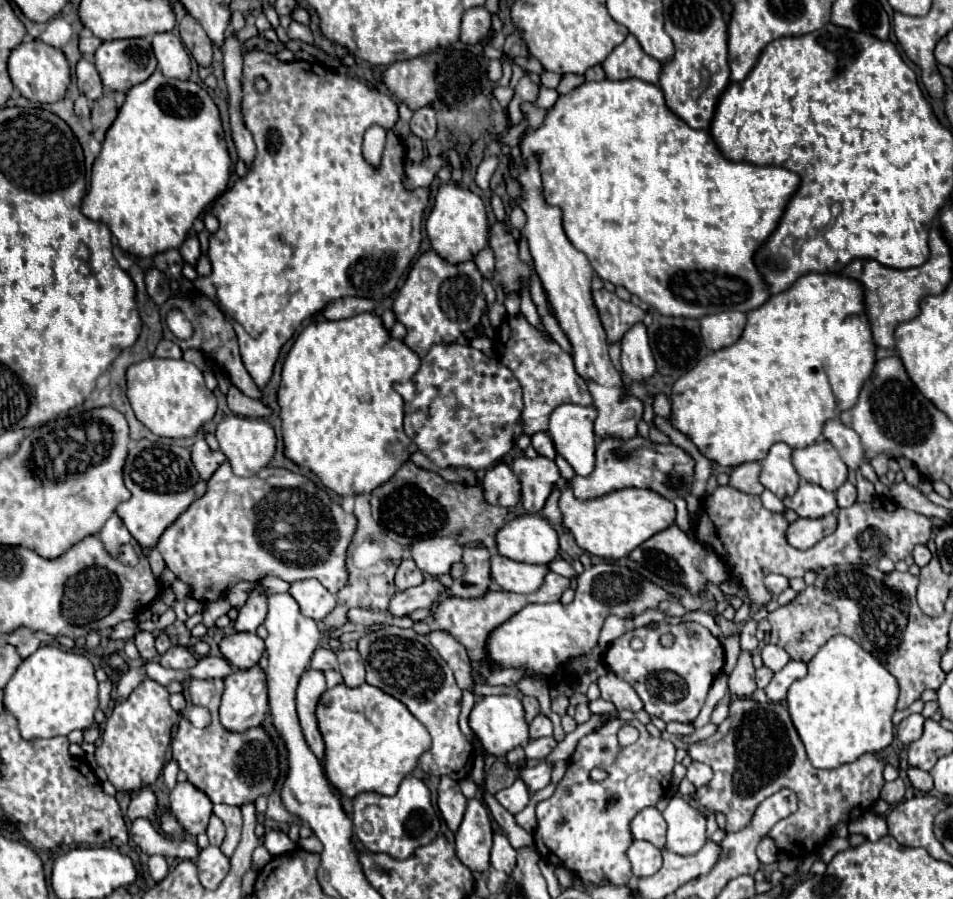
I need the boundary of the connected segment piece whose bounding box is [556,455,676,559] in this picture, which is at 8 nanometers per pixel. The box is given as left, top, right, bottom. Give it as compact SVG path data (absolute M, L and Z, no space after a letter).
M560 455L556 457L556 465L560 469L560 475L568 481L566 491L562 491L560 495L562 525L574 535L578 547L592 555L598 555L604 559L620 559L628 555L632 549L636 549L640 543L650 539L654 533L674 523L674 517L676 517L674 503L670 503L668 499L662 499L658 493L648 489L620 489L596 499L580 501L574 497L570 487L574 469Z

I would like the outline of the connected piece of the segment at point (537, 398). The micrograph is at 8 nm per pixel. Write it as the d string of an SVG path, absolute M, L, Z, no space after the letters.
M522 315L516 319L504 319L496 339L498 359L510 367L512 375L518 379L524 393L524 409L520 415L522 429L526 435L548 429L550 413L562 403L592 405L592 395L584 387L584 379L576 373L572 357L560 349L554 341L544 341L544 335L538 333Z

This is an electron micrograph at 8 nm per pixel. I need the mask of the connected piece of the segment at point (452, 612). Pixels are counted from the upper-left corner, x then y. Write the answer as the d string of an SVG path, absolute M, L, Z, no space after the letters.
M552 571L546 573L544 583L538 591L528 593L528 595L516 595L516 593L508 593L508 591L486 591L482 597L472 597L472 599L464 599L464 597L446 597L444 601L440 601L434 611L434 627L440 631L450 633L460 645L464 645L464 649L468 651L470 663L474 673L482 679L484 685L504 685L504 687L516 687L524 677L528 677L524 667L508 667L508 669L496 669L494 663L488 659L488 637L490 633L500 627L502 623L506 623L510 617L514 617L520 609L524 609L530 603L552 603L552 601L560 601L564 589L570 587L570 581L566 577L560 577Z

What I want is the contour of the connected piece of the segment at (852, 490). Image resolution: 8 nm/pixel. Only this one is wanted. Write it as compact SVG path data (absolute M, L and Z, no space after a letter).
M846 481L842 487L836 489L836 501L838 501L838 507L850 507L856 503L856 487Z

